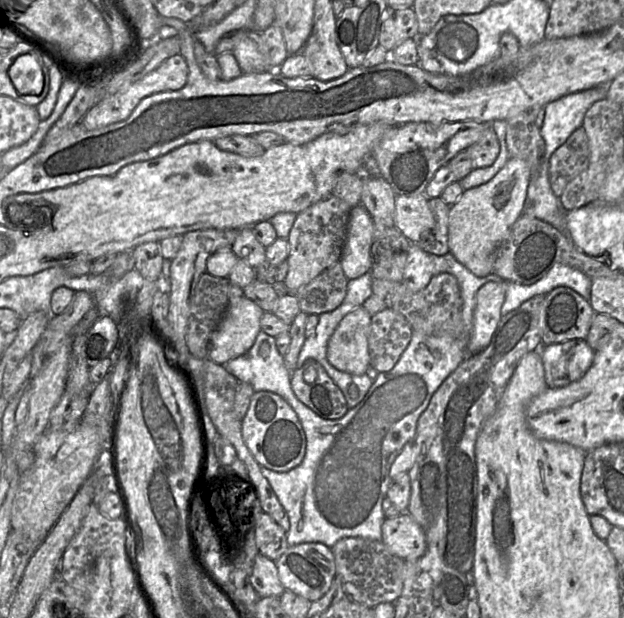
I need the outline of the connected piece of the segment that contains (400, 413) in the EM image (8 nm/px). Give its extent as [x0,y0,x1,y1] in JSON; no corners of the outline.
[224,252,502,548]

